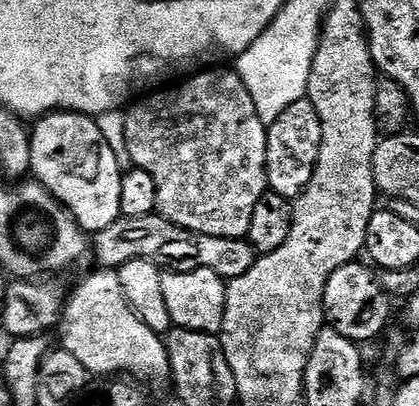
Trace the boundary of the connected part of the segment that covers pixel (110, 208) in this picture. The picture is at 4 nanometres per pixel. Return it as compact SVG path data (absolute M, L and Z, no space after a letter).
M70 112L45 114L31 130L31 174L56 198L85 232L109 228L121 217L121 180L123 174L113 156L113 148L101 136L94 117Z

